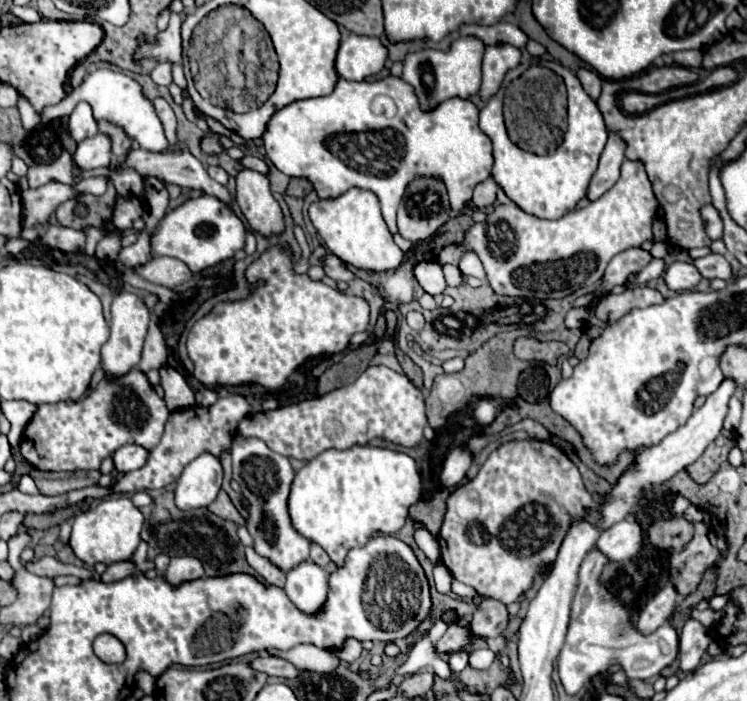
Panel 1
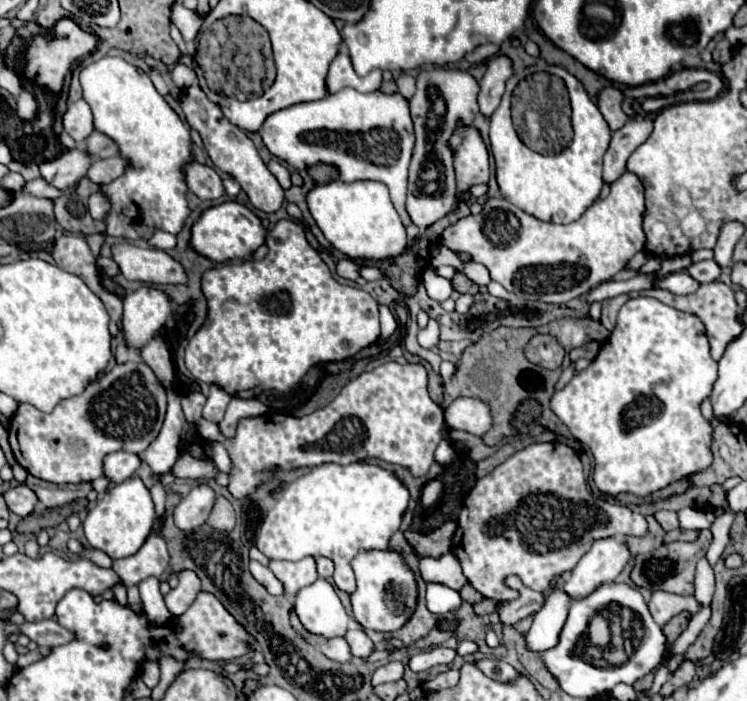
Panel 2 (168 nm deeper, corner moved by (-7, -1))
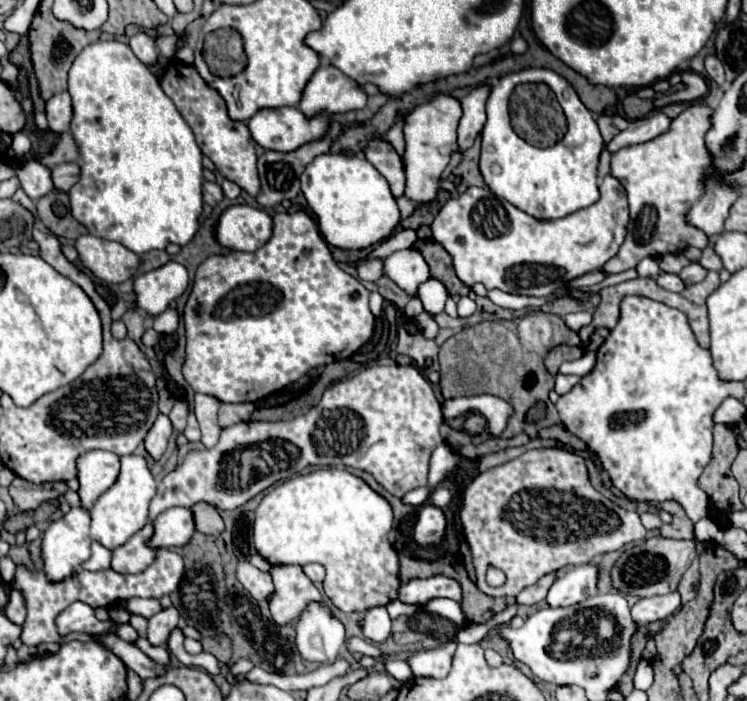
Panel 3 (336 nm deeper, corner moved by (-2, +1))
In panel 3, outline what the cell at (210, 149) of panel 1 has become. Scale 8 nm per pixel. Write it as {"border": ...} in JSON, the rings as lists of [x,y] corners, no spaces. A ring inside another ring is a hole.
{"border":[[[176,57],[166,63],[164,73],[160,77],[160,85],[164,93],[172,99],[172,103],[176,103],[176,109],[186,119],[186,123],[192,127],[198,147],[202,149],[206,157],[212,159],[220,175],[226,177],[228,181],[234,181],[246,193],[256,197],[260,191],[260,181],[258,181],[258,171],[256,171],[256,147],[254,147],[254,141],[250,137],[246,123],[232,121],[226,111],[226,103],[218,95],[218,91],[214,91],[214,87],[210,87],[198,75],[194,65],[186,65],[178,61]]]}

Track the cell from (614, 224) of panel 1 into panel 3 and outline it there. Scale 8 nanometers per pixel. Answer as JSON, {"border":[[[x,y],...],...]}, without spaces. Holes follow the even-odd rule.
{"border":[[[606,175],[600,181],[600,199],[594,205],[550,221],[530,217],[528,213],[516,209],[506,199],[494,197],[490,189],[468,187],[462,195],[446,201],[446,205],[434,217],[430,229],[432,239],[440,243],[454,259],[452,263],[454,271],[464,285],[472,287],[476,283],[482,283],[488,291],[500,289],[504,293],[546,297],[564,283],[568,283],[570,279],[590,271],[598,271],[610,257],[614,257],[626,237],[626,225],[628,225],[628,203],[624,189],[616,177]]]}

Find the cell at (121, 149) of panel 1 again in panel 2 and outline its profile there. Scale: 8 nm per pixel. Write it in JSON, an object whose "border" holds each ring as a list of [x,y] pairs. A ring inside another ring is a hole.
{"border":[[[93,131],[89,137],[87,137],[87,143],[85,143],[85,149],[91,157],[95,159],[107,159],[107,157],[115,157],[119,155],[119,145],[115,145],[115,141],[111,141],[107,135],[99,133],[99,131]]]}

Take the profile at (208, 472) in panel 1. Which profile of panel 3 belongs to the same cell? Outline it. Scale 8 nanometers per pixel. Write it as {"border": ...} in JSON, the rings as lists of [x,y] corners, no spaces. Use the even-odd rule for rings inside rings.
{"border":[[[172,507],[160,513],[152,523],[152,537],[146,541],[152,549],[182,547],[194,533],[194,517],[186,507]]]}

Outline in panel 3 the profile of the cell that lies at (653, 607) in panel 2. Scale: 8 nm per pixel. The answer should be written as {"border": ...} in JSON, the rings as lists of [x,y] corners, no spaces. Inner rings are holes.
{"border":[[[668,593],[668,595],[660,595],[660,597],[650,597],[650,599],[638,599],[632,605],[630,615],[636,625],[648,625],[652,621],[670,617],[672,613],[676,613],[680,609],[680,605],[682,605],[680,595]]]}

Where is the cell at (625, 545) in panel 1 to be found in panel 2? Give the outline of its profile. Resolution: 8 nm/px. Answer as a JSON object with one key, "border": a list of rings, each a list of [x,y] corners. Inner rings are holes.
{"border":[[[607,537],[593,543],[593,547],[583,555],[577,567],[571,571],[563,589],[571,597],[585,597],[597,585],[611,583],[629,563],[631,551],[623,539]]]}

